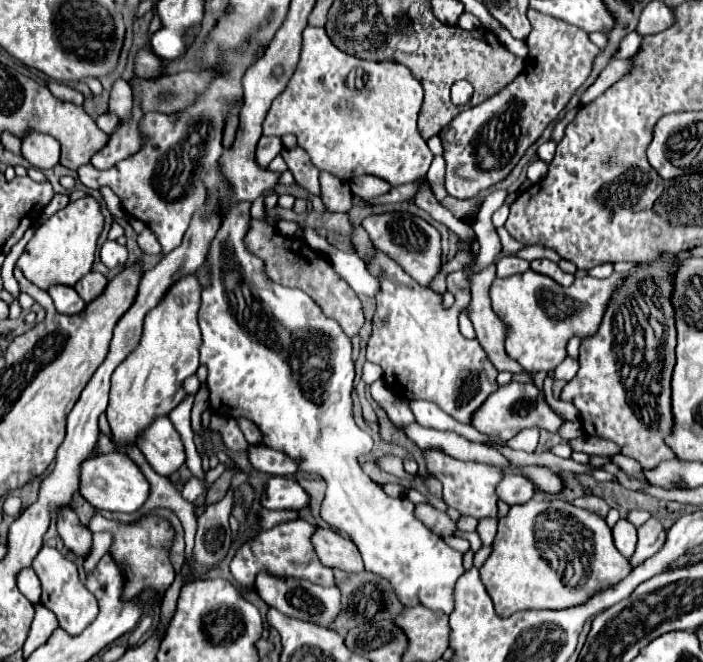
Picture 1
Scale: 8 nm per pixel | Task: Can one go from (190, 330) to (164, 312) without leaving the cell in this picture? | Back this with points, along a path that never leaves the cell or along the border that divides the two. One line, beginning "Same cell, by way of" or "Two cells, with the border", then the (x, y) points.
Same cell, by way of (173, 328)

